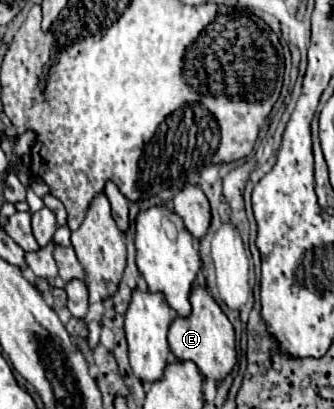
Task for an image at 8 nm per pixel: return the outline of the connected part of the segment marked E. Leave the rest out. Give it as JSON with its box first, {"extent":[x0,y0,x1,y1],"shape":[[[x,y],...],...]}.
{"extent":[168,284,236,382],"shape":[[[194,284],[192,292],[190,292],[190,304],[192,304],[190,316],[188,318],[176,316],[170,324],[170,330],[168,330],[170,350],[174,352],[174,356],[178,360],[192,360],[200,368],[202,376],[214,378],[220,382],[236,364],[234,326],[230,324],[228,316],[218,306],[218,302],[212,298],[212,294],[208,292],[206,286]]]}

